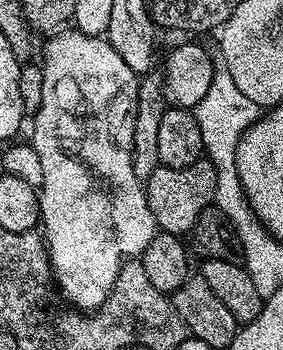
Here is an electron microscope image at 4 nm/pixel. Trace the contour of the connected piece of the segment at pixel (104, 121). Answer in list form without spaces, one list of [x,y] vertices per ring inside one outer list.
[[[70,30],[62,31],[60,34],[53,34],[48,37],[45,44],[45,60],[41,64],[43,70],[43,102],[39,102],[39,110],[32,113],[33,137],[31,143],[35,154],[39,154],[39,162],[43,165],[43,182],[39,189],[39,199],[41,202],[41,222],[43,229],[43,239],[45,247],[49,250],[49,266],[52,279],[56,287],[69,296],[69,300],[74,309],[82,313],[89,314],[100,309],[109,297],[109,291],[117,281],[117,276],[121,273],[121,265],[126,263],[127,258],[140,257],[151,238],[157,235],[159,229],[151,210],[147,206],[145,197],[145,185],[138,180],[133,165],[133,135],[135,134],[135,114],[137,113],[137,86],[139,76],[133,72],[132,68],[125,63],[123,58],[112,48],[108,40],[100,36],[84,36],[82,32]]]

